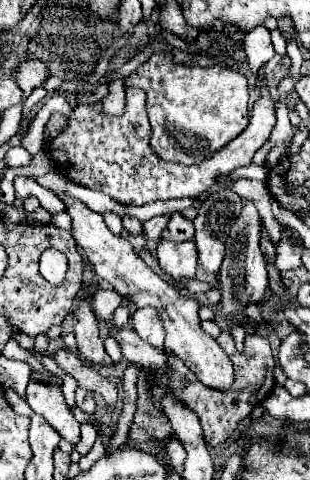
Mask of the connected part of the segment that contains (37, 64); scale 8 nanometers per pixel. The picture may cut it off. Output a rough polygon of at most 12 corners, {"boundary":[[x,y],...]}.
{"boundary":[[26,59],[16,67],[22,103],[44,85],[48,67],[40,59]]}

